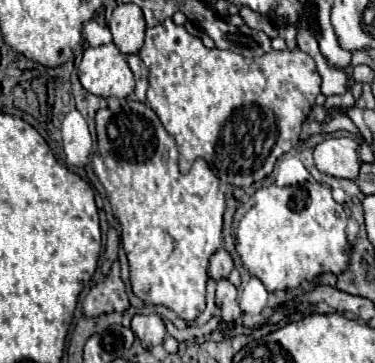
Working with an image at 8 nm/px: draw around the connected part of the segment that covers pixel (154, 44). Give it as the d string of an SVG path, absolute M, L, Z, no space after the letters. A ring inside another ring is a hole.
M172 19L146 29L146 43L138 57L148 67L148 105L156 111L166 131L176 139L180 151L180 173L188 173L190 165L202 157L210 169L236 187L250 187L268 177L274 163L292 151L300 139L302 123L320 95L320 75L314 59L296 49L270 51L262 57L244 57L234 51L206 49L202 41L190 35Z

